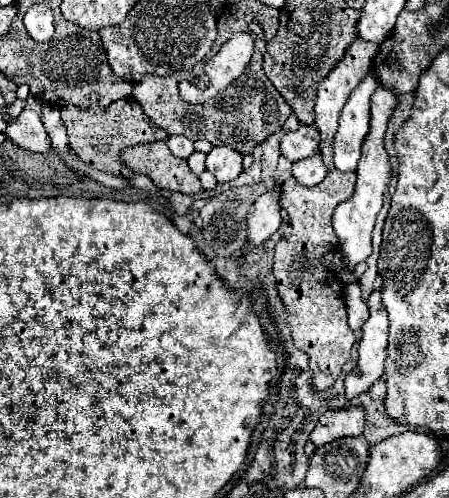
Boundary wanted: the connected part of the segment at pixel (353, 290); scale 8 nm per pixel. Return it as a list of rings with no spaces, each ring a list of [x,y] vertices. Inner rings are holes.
[[[357,284],[345,286],[345,306],[347,306],[347,316],[349,316],[349,328],[355,332],[361,330],[363,322],[369,316],[369,306],[361,298],[361,290]]]

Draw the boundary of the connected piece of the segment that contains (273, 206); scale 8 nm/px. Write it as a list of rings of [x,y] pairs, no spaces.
[[[277,184],[273,190],[261,194],[257,202],[251,206],[251,210],[247,212],[249,246],[259,246],[277,232],[281,224],[279,210],[281,210],[281,204],[279,204],[279,184]]]

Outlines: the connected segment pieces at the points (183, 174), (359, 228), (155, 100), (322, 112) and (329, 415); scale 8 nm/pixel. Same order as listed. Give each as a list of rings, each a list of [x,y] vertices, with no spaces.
[[[165,142],[139,144],[123,150],[123,162],[135,174],[147,174],[159,188],[183,194],[201,190],[199,178],[189,170],[185,158],[175,158]]]
[[[377,88],[377,92],[371,96],[371,130],[363,142],[361,148],[361,160],[357,166],[357,184],[355,184],[355,194],[351,200],[339,204],[333,214],[333,230],[339,238],[339,252],[345,258],[345,270],[353,272],[359,262],[365,262],[371,256],[371,234],[375,226],[375,218],[383,206],[383,194],[387,190],[387,180],[389,180],[389,160],[387,152],[383,148],[383,136],[387,130],[387,120],[397,104],[397,94],[387,90],[387,88]]]
[[[249,66],[219,96],[215,96],[203,104],[189,104],[179,96],[175,74],[167,76],[167,78],[159,78],[159,76],[149,74],[147,78],[143,78],[141,82],[135,84],[133,98],[143,106],[147,116],[157,126],[167,130],[169,136],[183,134],[189,140],[209,140],[215,146],[227,144],[227,146],[233,146],[241,154],[251,154],[253,148],[259,144],[253,144],[253,134],[249,134],[249,122],[241,122],[241,106],[243,106],[241,96],[247,96],[247,84],[249,84]]]
[[[355,40],[345,56],[341,58],[341,62],[331,70],[331,74],[319,84],[317,88],[317,102],[315,102],[315,126],[317,130],[321,132],[321,156],[323,156],[323,162],[327,166],[327,170],[333,170],[333,150],[331,150],[331,142],[335,142],[335,134],[337,134],[337,120],[339,120],[339,112],[341,108],[345,106],[351,90],[355,86],[359,86],[359,82],[371,72],[371,64],[373,64],[373,58],[377,54],[377,44],[367,44],[367,42],[359,42]]]
[[[363,406],[329,410],[319,418],[319,422],[309,438],[315,446],[323,446],[323,444],[333,442],[343,436],[361,436],[363,426],[365,426],[365,408]]]

